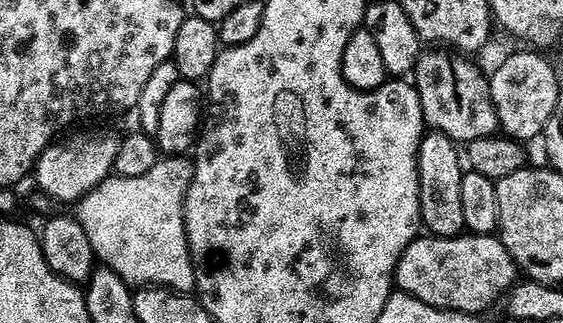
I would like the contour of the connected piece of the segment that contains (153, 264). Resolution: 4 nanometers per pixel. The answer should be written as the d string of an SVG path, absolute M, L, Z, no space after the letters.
M183 154L157 157L154 168L142 172L142 176L109 176L92 190L86 192L75 203L74 216L82 224L94 248L97 259L109 266L130 287L163 286L166 290L175 290L191 295L196 289L194 264L186 240L184 227L184 201L194 176L192 158Z

